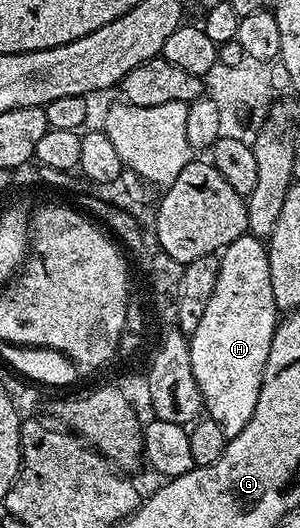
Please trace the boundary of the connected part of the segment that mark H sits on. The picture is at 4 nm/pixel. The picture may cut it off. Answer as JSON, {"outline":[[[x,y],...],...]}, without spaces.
{"outline":[[[251,234],[236,238],[236,242],[222,249],[216,290],[212,290],[212,298],[208,298],[204,318],[200,318],[200,324],[188,336],[192,374],[196,378],[196,386],[200,386],[205,415],[215,420],[228,438],[240,434],[256,410],[256,398],[260,398],[264,366],[268,362],[268,346],[272,346],[272,334],[280,319],[276,298],[272,294],[266,250],[267,245]]]}

